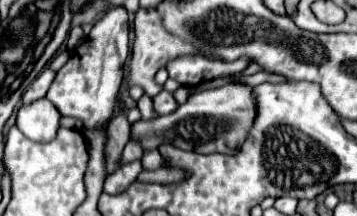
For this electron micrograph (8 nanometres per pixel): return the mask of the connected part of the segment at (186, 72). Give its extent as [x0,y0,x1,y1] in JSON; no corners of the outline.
[166,56,248,86]

